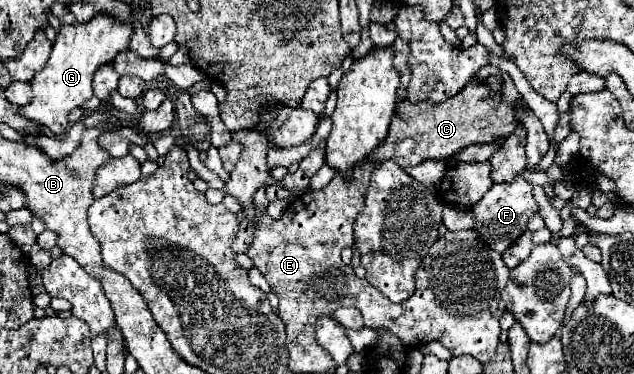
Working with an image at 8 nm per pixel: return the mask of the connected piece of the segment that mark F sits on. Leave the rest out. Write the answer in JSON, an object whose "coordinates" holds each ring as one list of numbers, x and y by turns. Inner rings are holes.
{"coordinates":[[522,175,516,177,510,183,494,183,492,189,480,199,480,203,476,203,472,207,474,213,474,231,478,233,478,237,494,251,504,253,508,247,512,247,518,237,528,229,528,219,538,213,538,203,534,199,532,193,532,183,528,183]]}

